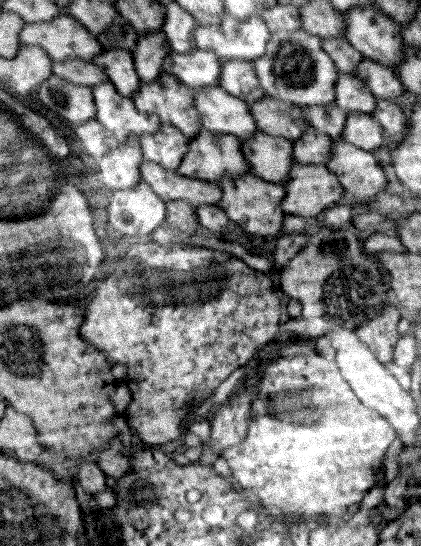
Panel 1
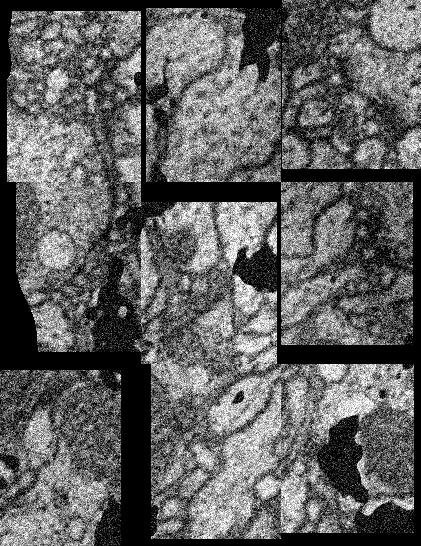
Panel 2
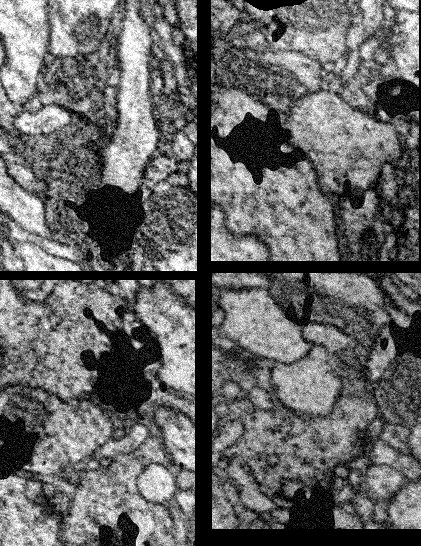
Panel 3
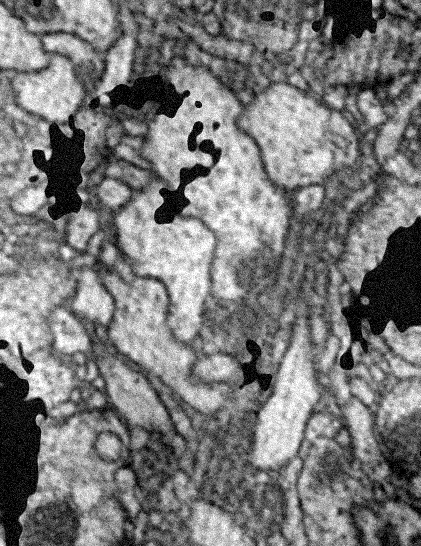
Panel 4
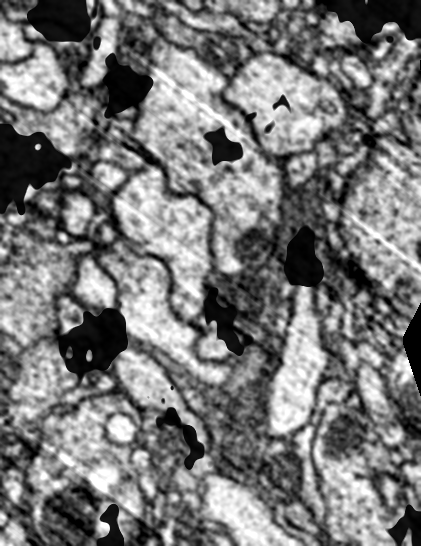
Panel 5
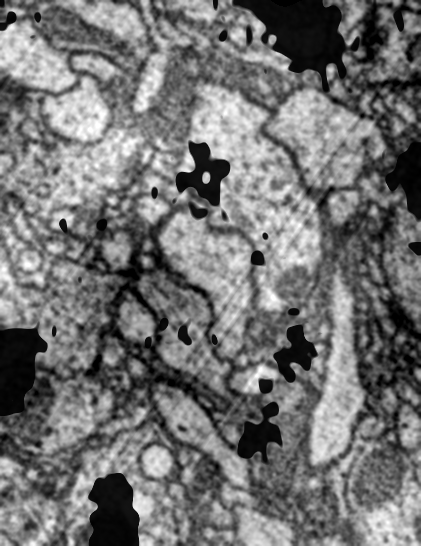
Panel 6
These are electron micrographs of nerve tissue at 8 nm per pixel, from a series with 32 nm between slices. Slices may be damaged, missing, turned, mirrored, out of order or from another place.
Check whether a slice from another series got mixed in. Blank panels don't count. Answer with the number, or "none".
1

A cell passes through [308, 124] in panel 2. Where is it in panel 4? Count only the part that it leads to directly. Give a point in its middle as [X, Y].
[113, 192]

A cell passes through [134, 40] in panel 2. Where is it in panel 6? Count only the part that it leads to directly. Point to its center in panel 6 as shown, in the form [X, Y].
[338, 91]

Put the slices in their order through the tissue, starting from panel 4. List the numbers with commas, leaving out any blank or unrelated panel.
4, 5, 6, 3, 2

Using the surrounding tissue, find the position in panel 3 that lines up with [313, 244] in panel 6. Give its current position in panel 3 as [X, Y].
[329, 248]

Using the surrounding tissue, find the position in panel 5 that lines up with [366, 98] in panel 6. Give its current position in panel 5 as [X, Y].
[321, 61]

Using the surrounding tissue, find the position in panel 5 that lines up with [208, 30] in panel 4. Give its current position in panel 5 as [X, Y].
[189, 6]

